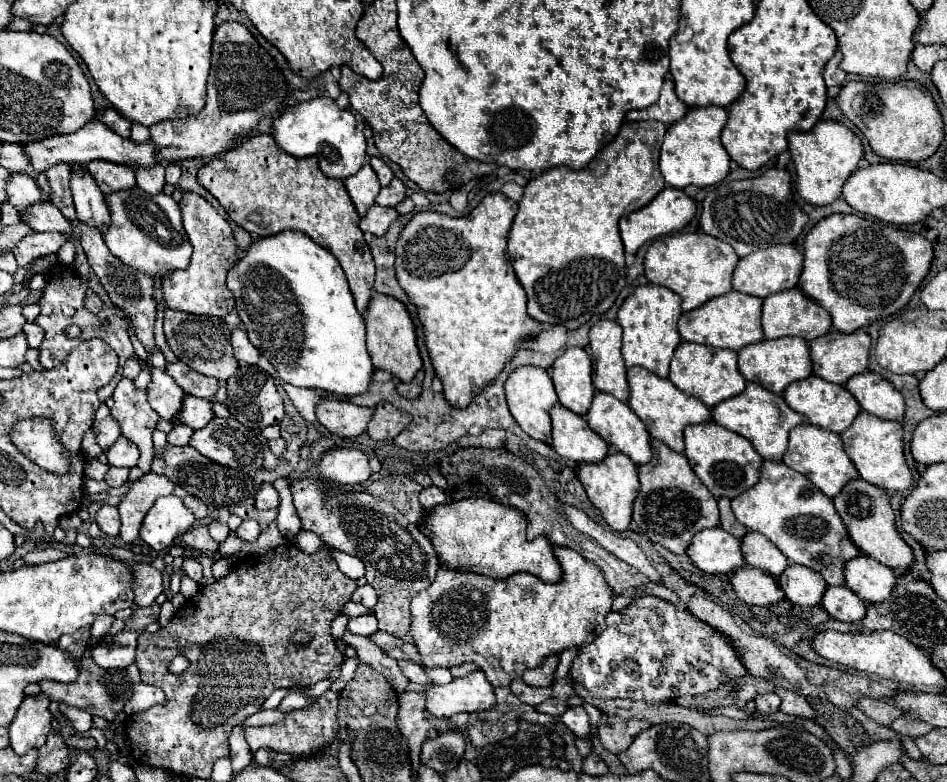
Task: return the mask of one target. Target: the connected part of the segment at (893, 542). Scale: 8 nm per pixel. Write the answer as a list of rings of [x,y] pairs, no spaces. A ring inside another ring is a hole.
[[[856,478],[856,480],[848,482],[844,486],[844,490],[834,498],[834,506],[836,506],[836,512],[840,514],[842,522],[846,524],[846,530],[848,530],[852,542],[866,556],[872,556],[890,568],[910,568],[910,564],[914,560],[912,548],[896,532],[894,512],[892,512],[892,506],[890,506],[884,490]]]

